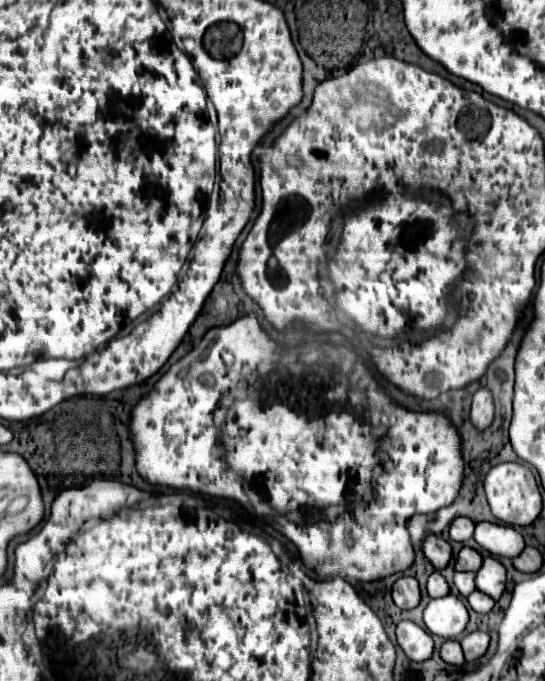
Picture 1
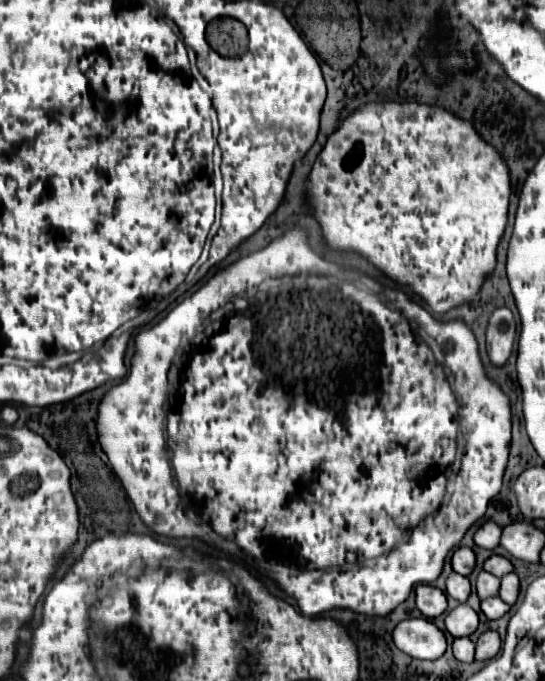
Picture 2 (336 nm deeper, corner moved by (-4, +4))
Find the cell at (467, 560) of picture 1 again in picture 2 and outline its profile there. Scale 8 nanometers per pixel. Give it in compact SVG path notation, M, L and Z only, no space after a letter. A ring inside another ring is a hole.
M490 556L490 558L484 562L484 570L490 572L490 574L494 574L494 576L498 576L498 578L502 578L502 576L514 572L514 566L512 566L512 562L510 562L508 558L504 558L504 556Z

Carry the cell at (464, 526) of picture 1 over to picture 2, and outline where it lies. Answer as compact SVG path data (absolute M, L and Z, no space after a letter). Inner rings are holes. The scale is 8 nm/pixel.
M484 522L476 534L474 534L474 542L476 546L480 548L488 548L488 550L494 550L498 544L500 544L500 534L502 534L502 528L496 524L496 522Z

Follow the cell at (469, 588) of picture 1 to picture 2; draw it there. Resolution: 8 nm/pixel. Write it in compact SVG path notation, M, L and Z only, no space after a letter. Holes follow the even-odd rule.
M480 572L478 574L478 596L480 600L486 600L486 598L492 598L492 596L498 596L498 590L500 590L500 580L488 572Z

